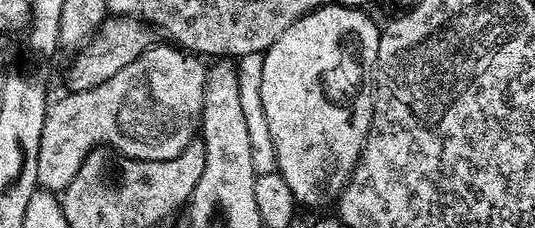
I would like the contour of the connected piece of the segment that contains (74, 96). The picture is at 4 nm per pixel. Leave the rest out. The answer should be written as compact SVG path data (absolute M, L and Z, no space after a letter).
M152 45L132 65L120 69L116 77L108 77L104 85L96 85L91 91L70 91L63 99L49 104L46 109L44 133L40 137L38 154L39 188L55 193L65 191L66 186L76 177L80 165L88 153L99 145L116 149L119 155L144 161L168 161L180 157L190 143L195 142L202 121L204 89L206 88L207 64L199 56L187 53L174 45L158 47Z

